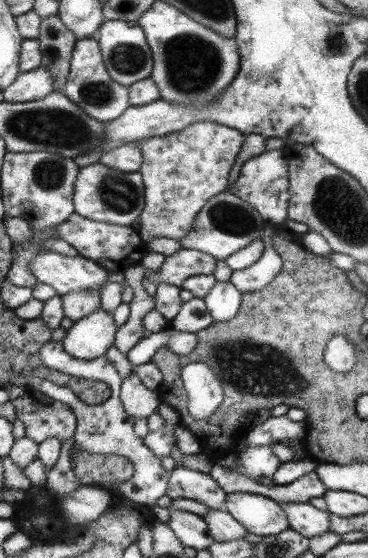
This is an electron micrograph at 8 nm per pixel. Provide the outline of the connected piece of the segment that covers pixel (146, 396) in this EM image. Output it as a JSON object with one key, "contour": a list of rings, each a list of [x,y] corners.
{"contour":[[[134,369],[121,380],[119,397],[124,411],[135,420],[152,415],[160,402],[157,391],[150,391],[142,385]]]}

